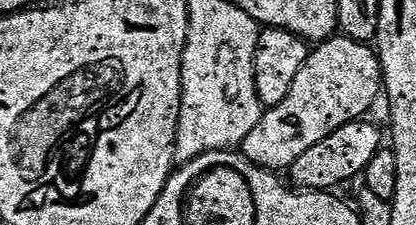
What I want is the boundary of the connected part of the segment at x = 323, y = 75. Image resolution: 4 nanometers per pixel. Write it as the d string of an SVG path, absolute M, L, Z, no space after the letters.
M335 36L309 51L306 63L294 80L290 91L280 104L269 107L258 119L256 128L240 143L240 154L247 163L253 164L267 172L285 171L297 158L304 156L312 144L320 144L332 132L348 122L361 119L370 110L374 101L379 101L382 90L382 67L377 53L369 45L353 42L345 36Z

